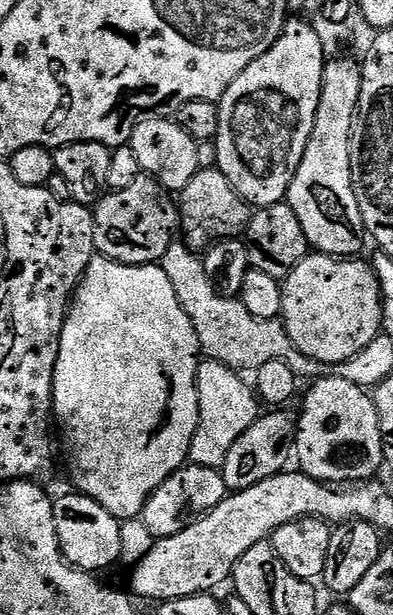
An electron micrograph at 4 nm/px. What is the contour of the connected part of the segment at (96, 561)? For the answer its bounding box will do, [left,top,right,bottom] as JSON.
[52,494,122,574]

